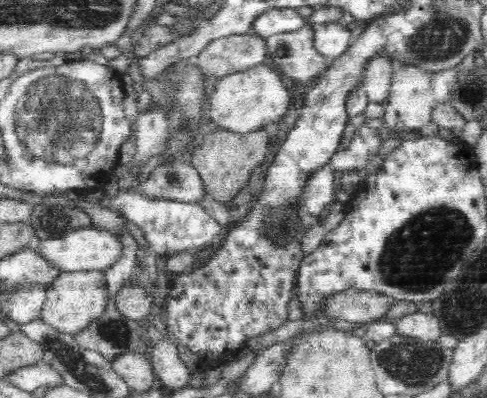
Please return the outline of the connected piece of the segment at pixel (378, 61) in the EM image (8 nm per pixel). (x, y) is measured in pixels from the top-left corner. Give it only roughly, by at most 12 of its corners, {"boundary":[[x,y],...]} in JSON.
{"boundary":[[389,56],[369,61],[361,87],[370,101],[387,99],[395,71]]}

